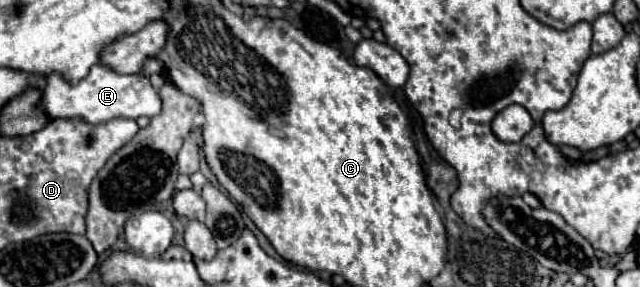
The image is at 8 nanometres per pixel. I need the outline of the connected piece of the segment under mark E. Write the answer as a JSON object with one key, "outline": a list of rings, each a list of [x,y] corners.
{"outline":[[[98,63],[98,65],[92,65],[90,73],[82,81],[78,81],[78,85],[70,85],[60,73],[52,73],[48,77],[48,85],[44,89],[40,109],[44,109],[52,119],[80,117],[92,125],[98,125],[114,117],[128,117],[128,119],[138,119],[142,115],[154,117],[162,111],[162,101],[146,75],[138,75],[138,73],[124,75]]]}

